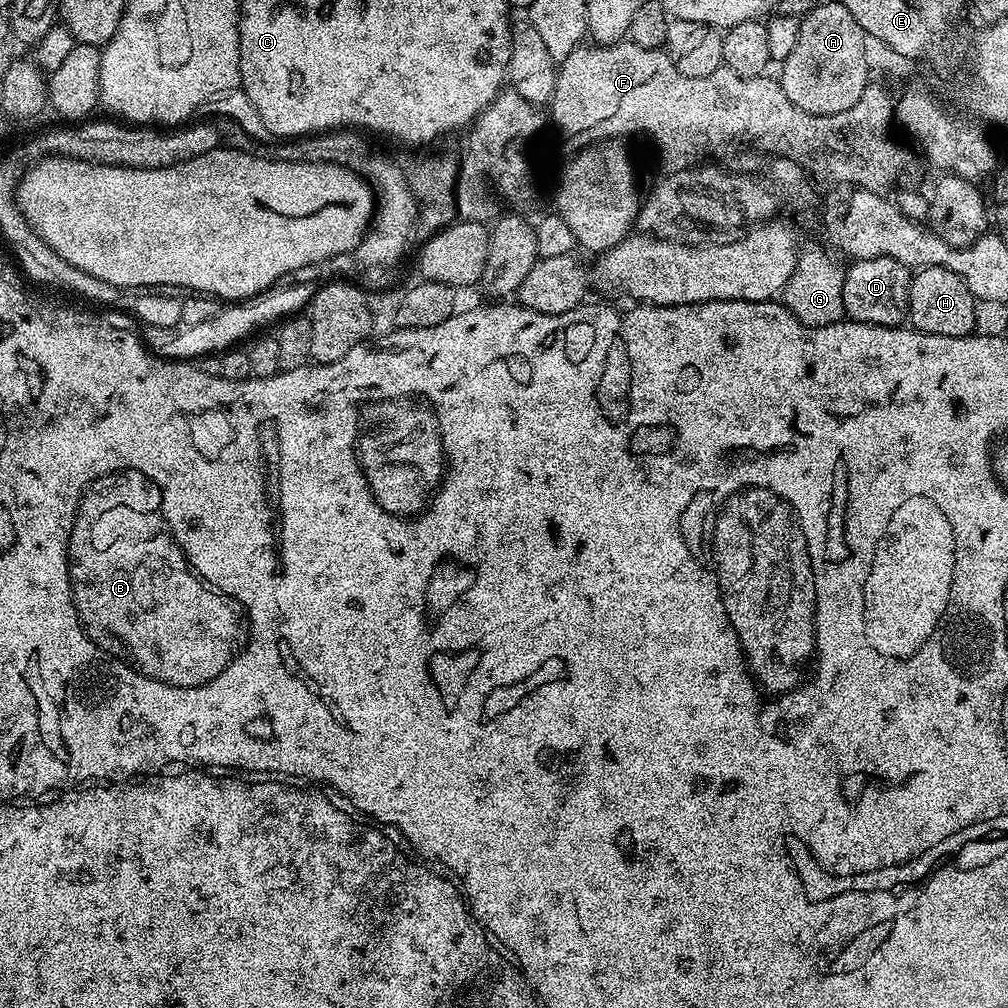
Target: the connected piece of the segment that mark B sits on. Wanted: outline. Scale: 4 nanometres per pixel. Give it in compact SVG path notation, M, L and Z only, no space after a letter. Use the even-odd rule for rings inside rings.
M121 470L111 472L109 476L100 476L97 480L92 481L90 490L85 491L84 495L80 497L80 509L76 511L76 521L72 527L72 533L68 535L68 577L72 580L72 600L76 604L76 613L80 615L80 625L84 627L84 633L108 655L127 662L144 676L154 678L163 684L179 688L202 686L206 682L218 678L218 674L222 674L222 670L226 670L226 666L230 666L232 659L248 642L250 629L244 605L225 592L218 592L215 588L205 584L193 572L192 567L188 565L187 558L184 557L184 552L176 543L175 535L164 522L159 486L152 480L141 478L135 471ZM107 492L116 492L116 496L104 496Z

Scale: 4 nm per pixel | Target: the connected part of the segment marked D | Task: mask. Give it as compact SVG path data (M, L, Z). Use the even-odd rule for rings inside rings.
M879 256L869 260L858 260L849 263L844 272L844 285L842 286L842 302L847 319L857 320L859 324L880 324L884 328L894 328L903 325L909 319L908 299L913 273L902 262L894 258Z

